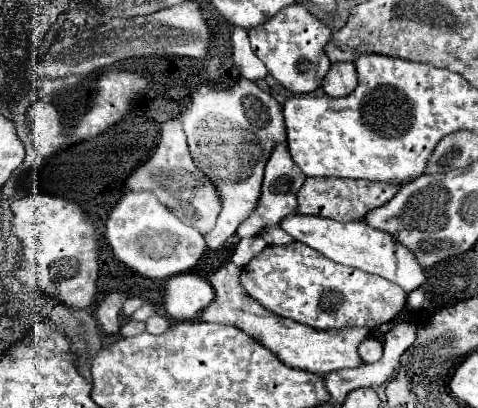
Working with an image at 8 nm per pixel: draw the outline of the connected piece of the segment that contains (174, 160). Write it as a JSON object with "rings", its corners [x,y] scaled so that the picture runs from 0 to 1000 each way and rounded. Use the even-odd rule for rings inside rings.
{"rings":[[[372,289],[339,304],[335,343],[331,343],[331,358],[322,363],[322,377],[310,387],[301,407],[285,412],[285,422],[272,426],[272,436],[264,441],[264,456],[272,466],[322,466],[322,475],[331,475],[331,490],[351,515],[360,515],[393,554],[406,554],[410,564],[418,564],[418,574],[431,574],[448,559],[452,534],[464,515],[464,485],[452,456],[435,431],[427,431],[406,407],[406,392],[389,353],[389,328]]]}

